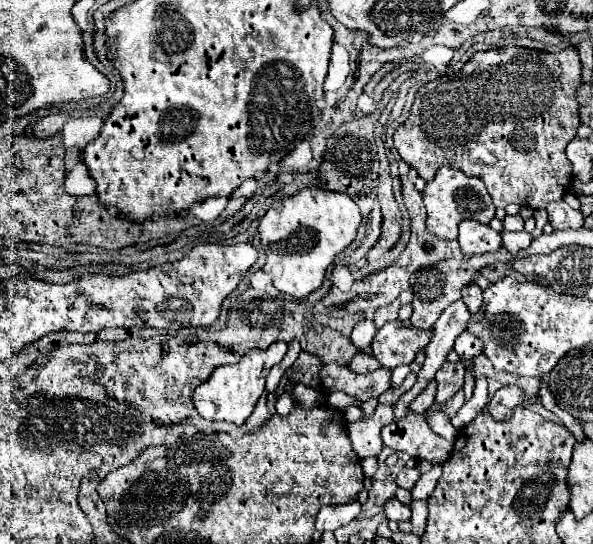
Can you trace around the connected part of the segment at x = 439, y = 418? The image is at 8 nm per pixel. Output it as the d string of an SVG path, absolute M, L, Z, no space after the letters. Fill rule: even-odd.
M440 409L428 411L428 425L430 425L438 435L442 435L442 437L448 439L450 443L454 443L458 431L452 427L452 423L450 423L448 417L446 417L446 413L442 413Z

